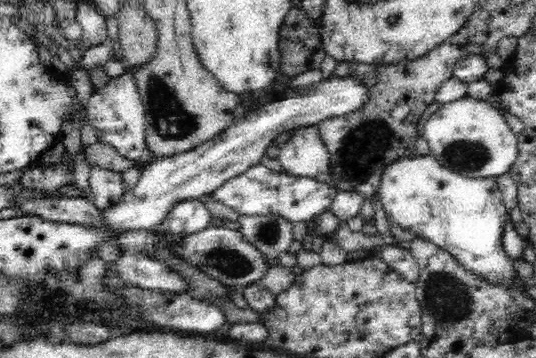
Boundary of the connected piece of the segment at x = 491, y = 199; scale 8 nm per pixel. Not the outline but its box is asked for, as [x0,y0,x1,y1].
[380,155,518,282]

